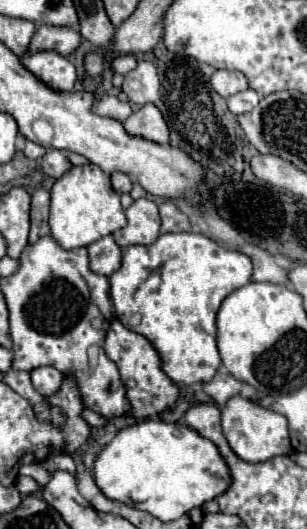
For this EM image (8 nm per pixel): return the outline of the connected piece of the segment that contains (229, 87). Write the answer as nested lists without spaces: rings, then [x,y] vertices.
[[[216,71],[210,81],[214,91],[220,93],[222,97],[230,97],[238,91],[248,89],[248,79],[240,71]]]

